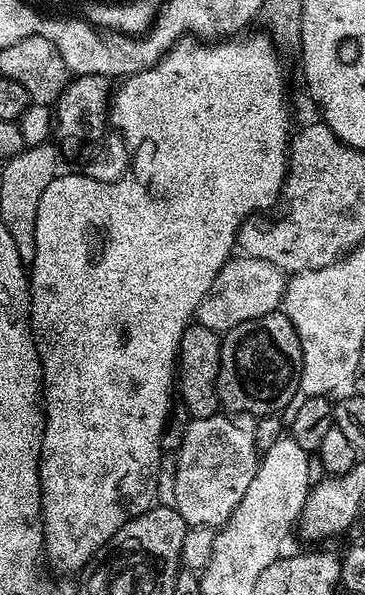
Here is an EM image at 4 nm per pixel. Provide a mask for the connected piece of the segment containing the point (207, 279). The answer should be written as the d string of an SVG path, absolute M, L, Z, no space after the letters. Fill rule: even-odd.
M247 33L247 34L246 34L246 35L245 35L245 36L231 36L231 37L229 37L229 38L227 38L227 39L225 39L225 40L199 40L199 39L198 39L198 38L197 38L197 37L194 37L194 36L187 36L187 37L185 37L185 38L183 38L183 39L182 39L182 41L181 41L181 42L178 42L178 43L176 43L176 45L175 45L175 46L174 46L174 48L173 48L173 50L167 50L167 52L166 52L166 55L164 55L164 57L163 57L163 58L161 58L161 59L160 59L160 60L159 60L159 61L158 61L158 62L157 62L157 63L156 63L156 65L155 65L155 66L153 66L153 67L152 67L152 68L148 68L148 69L147 69L147 70L145 70L145 71L144 71L144 72L136 72L136 73L135 73L135 74L131 74L131 75L130 75L130 77L128 77L128 78L123 78L123 79L121 79L121 82L120 82L120 85L119 85L119 86L122 86L122 87L120 87L120 88L119 88L119 90L118 90L118 87L117 87L117 89L115 89L115 90L114 90L114 91L113 91L113 94L112 94L112 105L111 105L111 107L110 107L110 113L109 113L109 115L108 115L108 122L109 122L109 125L110 125L110 126L111 126L111 127L113 127L113 129L114 129L114 130L115 130L115 131L117 131L117 133L119 133L119 134L121 134L121 135L122 135L122 138L123 138L123 139L124 139L124 141L126 141L126 144L127 144L127 148L128 148L128 149L129 149L129 150L130 150L130 165L129 165L129 170L128 170L128 171L126 171L126 173L125 173L125 174L124 174L124 175L122 175L122 177L120 177L120 178L118 178L118 179L117 179L117 180L116 180L116 181L114 181L114 182L110 182L110 183L101 183L101 182L100 182L100 180L94 180L94 179L90 179L90 178L89 178L89 176L88 176L88 175L87 175L87 174L86 174L86 173L85 173L85 172L79 172L79 174L64 174L64 172L62 172L62 173L59 173L59 174L58 174L58 175L57 175L57 177L55 177L55 178L54 178L54 179L53 179L53 180L52 180L52 182L51 182L51 183L50 183L50 184L48 184L48 188L46 188L46 189L44 189L44 194L43 194L43 195L42 195L42 196L40 196L40 198L39 198L39 207L38 207L38 209L37 209L37 210L36 210L36 224L35 224L35 258L34 258L34 260L33 260L33 263L32 263L32 265L31 265L31 266L30 266L30 267L29 267L29 270L28 270L28 297L29 297L29 300L30 300L30 331L31 331L31 332L32 332L32 333L34 333L34 349L35 349L35 350L37 350L37 352L38 352L38 359L39 359L39 360L40 360L40 364L41 364L41 365L42 365L42 401L43 401L43 403L44 403L44 409L45 409L45 411L46 411L46 423L45 423L45 424L44 424L44 440L43 440L43 441L42 441L42 447L41 447L41 448L40 448L40 460L39 460L39 461L38 461L38 483L39 483L39 484L40 484L40 492L41 492L41 493L42 493L42 545L43 545L43 547L44 547L44 558L47 558L47 560L48 560L48 561L50 561L50 562L51 562L51 564L52 564L52 565L54 565L54 566L55 566L55 568L56 568L56 569L58 569L58 570L78 570L78 569L80 569L80 568L81 568L81 566L83 566L83 568L86 568L86 567L89 567L89 566L90 566L90 565L91 565L91 563L93 563L93 561L94 561L94 556L95 556L95 554L97 554L97 552L98 552L98 549L100 549L100 547L101 547L101 546L103 546L103 544L105 544L105 543L106 543L106 542L107 542L107 541L108 541L108 540L112 540L112 536L113 536L113 535L114 535L114 534L115 534L115 533L116 533L116 532L117 532L117 530L118 530L118 529L120 529L120 527L122 527L122 525L124 525L124 524L125 524L125 522L126 522L126 521L128 521L128 520L129 520L129 518L134 518L134 517L136 517L136 516L137 516L137 514L142 514L142 513L143 513L143 512L144 512L144 511L146 511L146 510L148 510L148 509L151 509L151 507L153 507L153 506L154 506L154 505L155 505L155 502L156 502L156 499L157 499L157 497L158 497L158 493L157 493L157 492L156 492L156 484L157 484L157 483L158 483L158 473L159 473L159 472L160 472L160 460L161 460L161 459L162 459L162 455L163 455L163 451L162 451L162 448L161 448L161 436L162 436L162 432L163 432L163 430L164 430L164 429L165 429L165 427L166 427L166 425L167 425L167 421L168 421L168 415L169 415L169 414L170 414L170 413L171 413L171 410L172 410L172 403L171 403L171 404L170 404L170 394L171 394L171 398L172 398L172 391L173 391L173 390L174 390L174 389L175 389L175 386L176 386L176 363L177 363L177 361L178 361L178 345L179 345L179 344L180 344L180 340L181 340L181 339L182 339L182 337L183 337L183 336L184 336L184 332L185 332L185 331L186 331L186 329L188 329L188 327L190 327L190 325L191 325L191 324L192 324L192 323L193 323L193 322L194 322L194 321L195 321L195 318L196 318L196 315L197 315L197 312L198 312L198 306L199 306L199 305L200 305L200 303L202 303L202 300L203 300L203 298L204 298L204 296L205 296L205 295L206 295L206 293L208 293L208 291L210 291L210 288L211 288L211 286L212 286L212 284L213 284L213 283L214 283L214 281L215 281L215 280L216 280L216 276L217 276L217 275L218 275L218 273L219 273L219 272L220 272L220 268L224 268L224 264L225 264L225 263L226 263L226 262L228 262L228 261L230 261L230 259L231 259L231 257L232 257L232 255L233 255L233 254L234 254L234 253L235 253L235 250L236 250L236 243L237 243L237 241L238 241L238 229L239 229L239 228L240 228L240 227L242 227L242 226L243 226L243 225L244 225L244 223L245 223L245 222L246 222L246 219L247 219L247 218L249 218L249 217L251 217L251 215L254 215L254 216L258 216L258 215L261 215L261 214L262 214L262 213L263 213L263 212L270 212L270 211L273 211L273 210L274 210L274 209L275 209L275 207L277 207L277 205L278 205L278 203L279 203L279 201L280 201L280 199L281 199L281 196L282 196L282 186L283 186L283 184L284 184L284 183L286 183L286 168L287 168L287 166L289 166L289 165L290 165L290 140L291 140L291 137L292 137L292 129L291 129L291 130L290 130L290 106L289 106L289 104L288 104L288 103L286 103L286 70L285 70L285 68L284 68L284 67L282 67L282 58L281 58L281 56L280 56L280 55L278 55L278 53L280 53L280 50L279 50L279 47L278 47L278 46L277 46L277 45L275 45L275 43L274 43L274 42L273 42L273 41L271 41L271 39L270 39L270 38L269 38L269 37L267 37L267 35L266 35L266 34L265 34L265 33L262 33L262 34L263 34L263 35L262 35L262 34L250 34L250 35L249 35L249 34L250 34L250 33Z

